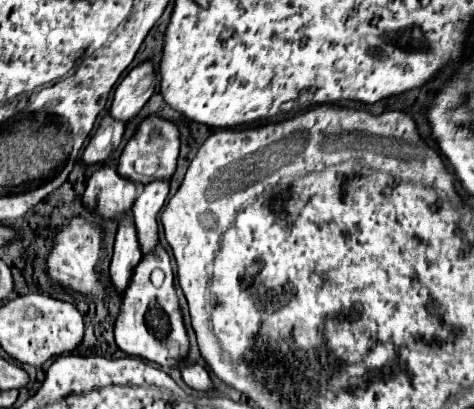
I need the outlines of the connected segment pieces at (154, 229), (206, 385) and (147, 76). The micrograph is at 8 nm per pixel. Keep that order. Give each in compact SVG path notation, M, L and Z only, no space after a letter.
M154 180L144 186L144 192L136 198L132 206L138 242L142 252L152 252L158 238L158 212L162 210L170 190L170 180Z
M184 362L184 366L182 366L182 378L194 390L208 392L212 388L212 382L210 382L210 376L208 376L206 368L200 366L200 364L196 364L196 362L194 364Z
M146 60L132 68L126 78L120 82L114 94L114 102L110 108L110 114L116 120L132 120L142 106L150 100L158 86L158 74L154 74L154 62Z

